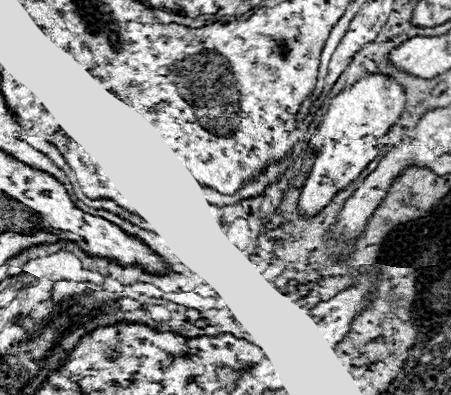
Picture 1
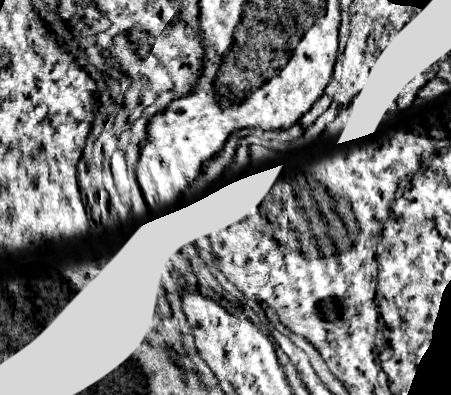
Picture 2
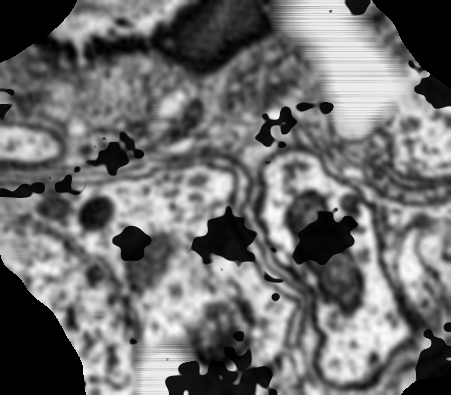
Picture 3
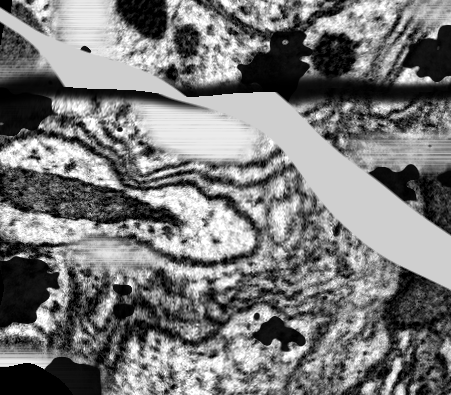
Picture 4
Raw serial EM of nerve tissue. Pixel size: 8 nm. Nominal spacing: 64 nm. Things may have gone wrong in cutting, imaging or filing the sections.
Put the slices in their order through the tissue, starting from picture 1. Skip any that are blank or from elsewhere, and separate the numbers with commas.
1, 2, 4, 3

